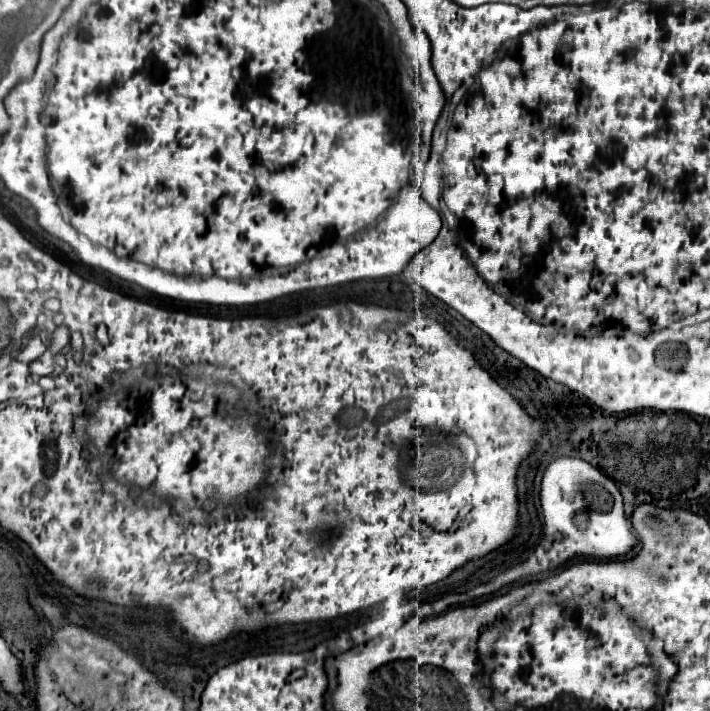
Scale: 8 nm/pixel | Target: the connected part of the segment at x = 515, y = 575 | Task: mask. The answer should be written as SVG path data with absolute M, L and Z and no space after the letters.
M556 458L546 468L544 480L542 480L540 504L542 504L542 514L544 514L544 537L538 544L538 548L532 552L532 556L526 562L520 562L520 564L508 568L506 572L502 572L500 576L496 576L492 582L478 586L478 598L494 594L508 584L518 582L520 578L526 578L526 576L532 576L538 572L546 572L546 570L554 570L570 560L626 558L638 544L638 538L632 534L632 524L626 518L624 500L622 500L622 494L616 488L616 484L608 476L604 476L600 470L596 470L594 466L590 466L588 462L584 462L580 458Z

